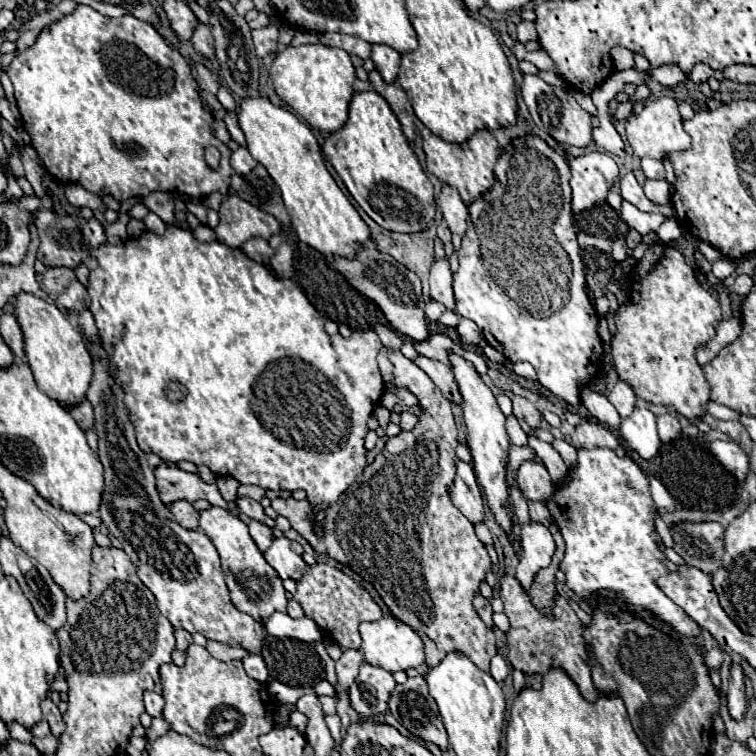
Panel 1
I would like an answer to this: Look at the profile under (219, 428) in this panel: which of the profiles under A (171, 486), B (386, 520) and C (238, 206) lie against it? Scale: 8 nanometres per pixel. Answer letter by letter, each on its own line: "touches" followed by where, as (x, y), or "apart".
A: touches (168, 462)
B: touches (328, 507)
C: touches (226, 244)

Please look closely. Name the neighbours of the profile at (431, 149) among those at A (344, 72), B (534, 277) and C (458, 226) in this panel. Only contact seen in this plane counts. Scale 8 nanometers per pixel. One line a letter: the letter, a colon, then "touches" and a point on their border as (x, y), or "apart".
A: apart
B: touches (494, 172)
C: touches (456, 191)

